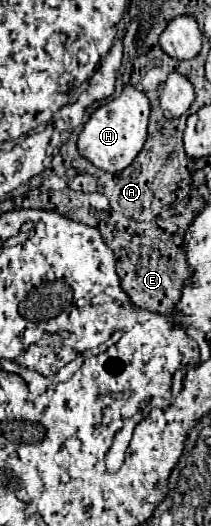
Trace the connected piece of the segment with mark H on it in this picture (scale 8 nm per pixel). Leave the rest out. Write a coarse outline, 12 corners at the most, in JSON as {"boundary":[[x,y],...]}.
{"boundary":[[125,86],[91,114],[77,150],[121,172],[147,138],[149,98]]}

